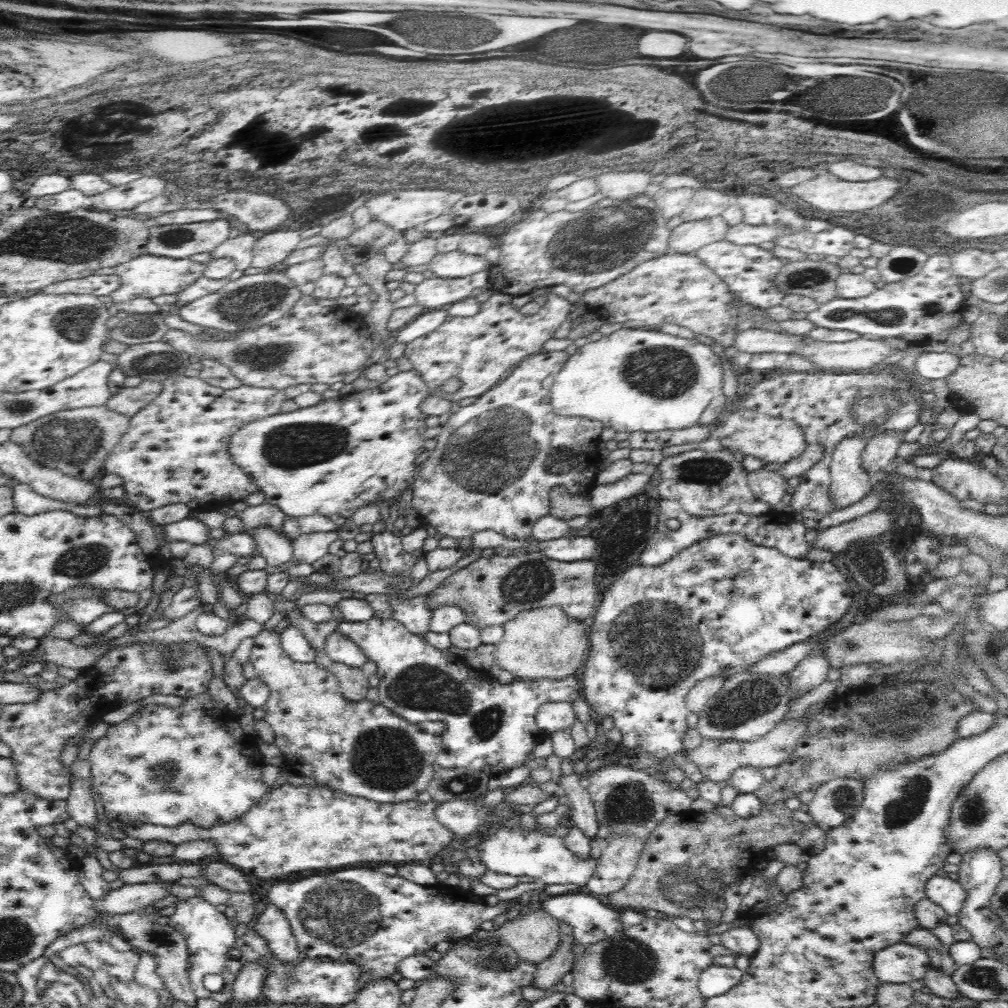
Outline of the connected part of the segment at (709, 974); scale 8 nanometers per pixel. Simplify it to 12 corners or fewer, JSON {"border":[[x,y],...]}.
{"border":[[712,965],[697,987],[702,997],[726,994],[741,982],[736,967]]}

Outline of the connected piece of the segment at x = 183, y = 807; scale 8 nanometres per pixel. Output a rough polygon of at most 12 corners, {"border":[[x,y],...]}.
{"border":[[209,692],[148,705],[89,760],[112,838],[210,829],[269,791]]}

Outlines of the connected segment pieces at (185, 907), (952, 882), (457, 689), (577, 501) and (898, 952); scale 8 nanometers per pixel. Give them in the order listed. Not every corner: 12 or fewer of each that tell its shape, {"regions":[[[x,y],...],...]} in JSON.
{"regions":[[[204,897],[178,899],[169,925],[188,941],[196,998],[206,975],[226,1000],[241,969],[235,926]],[[953,874],[934,875],[926,897],[954,916],[966,891]],[[393,617],[337,631],[374,662],[379,704],[442,722],[435,759],[497,777],[579,676],[501,684]],[[550,490],[549,515],[567,522],[595,512],[589,494]],[[906,943],[873,956],[880,983],[924,979],[928,953]]]}

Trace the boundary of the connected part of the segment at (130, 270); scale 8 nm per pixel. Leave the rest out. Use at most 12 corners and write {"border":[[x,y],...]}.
{"border":[[141,255],[116,274],[110,302],[178,295],[205,272],[189,258]]}

